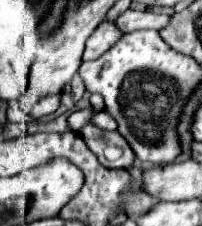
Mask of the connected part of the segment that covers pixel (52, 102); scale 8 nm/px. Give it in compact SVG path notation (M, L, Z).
M48 95L48 99L40 99L40 103L36 103L36 107L32 107L30 115L40 119L40 117L54 113L60 107L60 99L62 99L62 95Z

